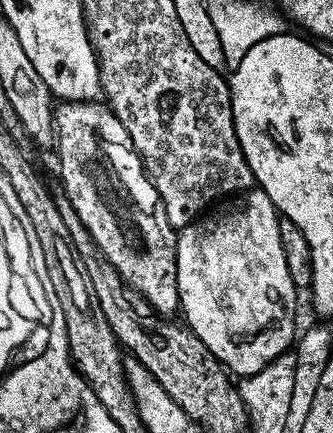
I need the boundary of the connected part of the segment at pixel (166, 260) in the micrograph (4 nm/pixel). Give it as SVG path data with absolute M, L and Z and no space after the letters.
M60 101L55 106L55 145L54 153L59 153L59 178L63 181L62 193L69 200L69 204L73 204L73 208L77 212L77 216L81 220L81 224L85 224L85 228L89 232L89 236L93 236L93 240L97 244L97 248L101 248L101 252L105 254L109 260L109 264L113 264L113 268L117 270L120 277L133 287L134 290L148 302L152 310L156 312L164 312L163 310L179 310L179 293L177 292L177 256L175 255L175 236L176 227L169 224L169 216L165 216L165 208L159 199L159 193L151 179L147 177L147 170L143 167L143 159L136 152L133 140L129 136L129 132L125 128L125 124L121 124L121 120L117 117L114 110L106 105L99 106L98 101L94 102L65 102Z

